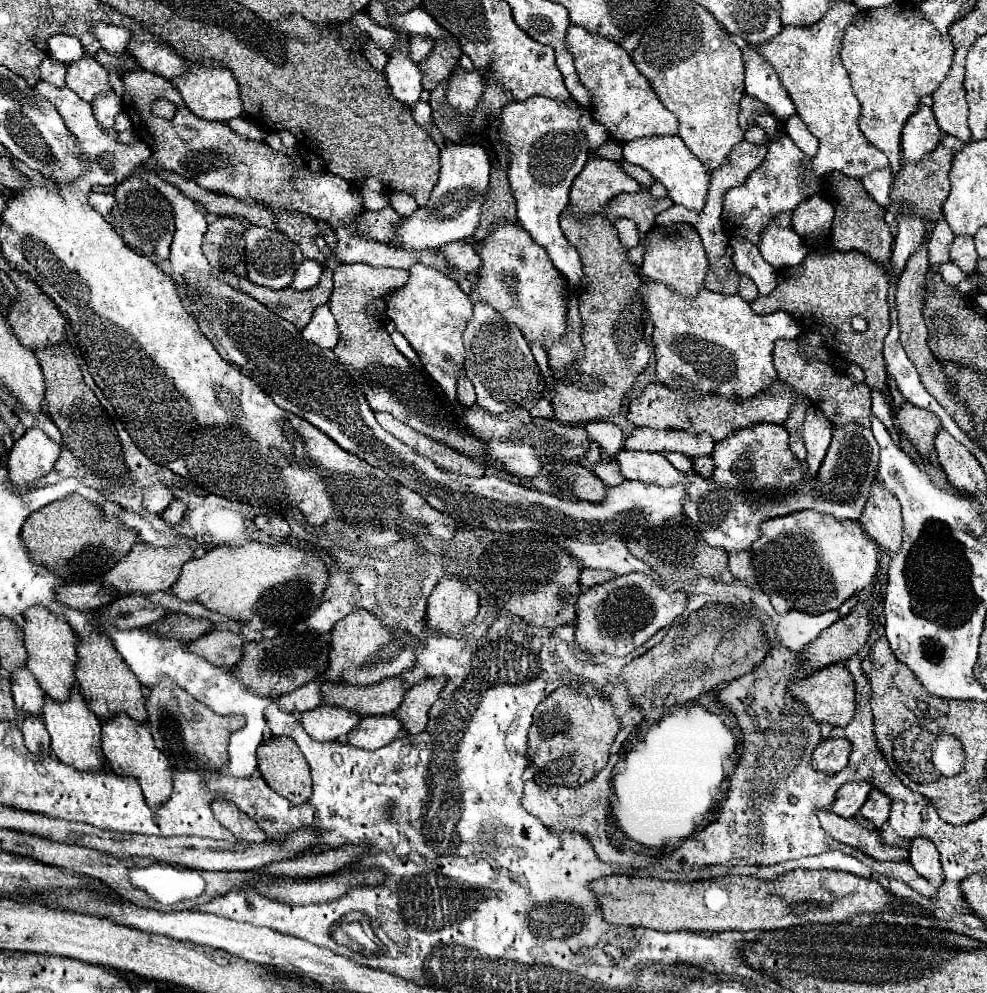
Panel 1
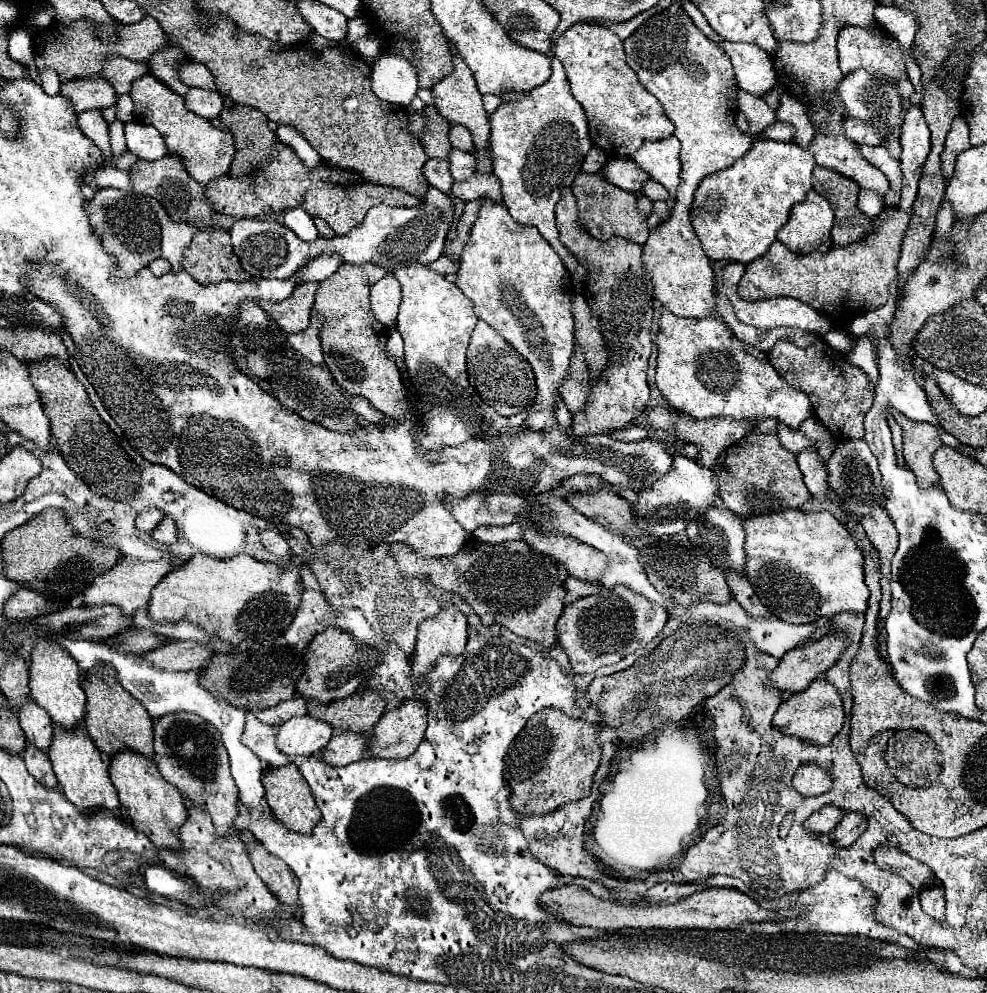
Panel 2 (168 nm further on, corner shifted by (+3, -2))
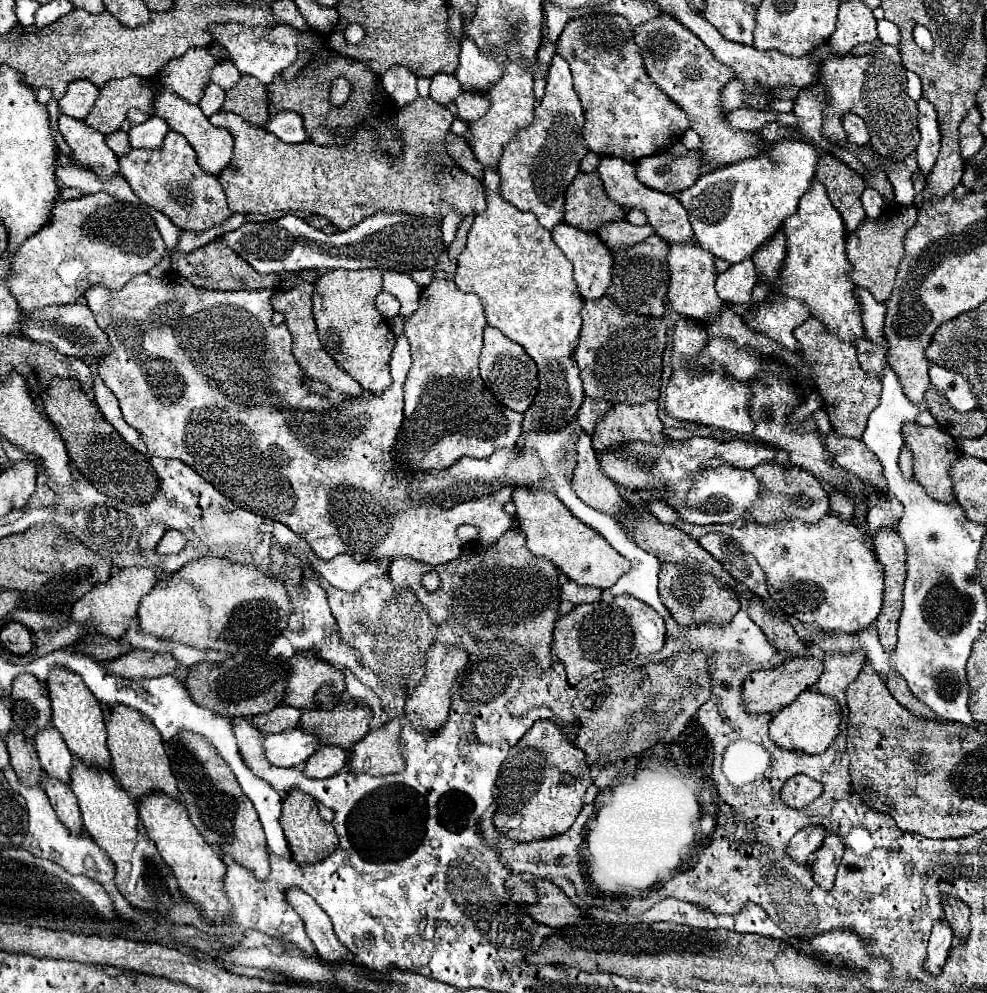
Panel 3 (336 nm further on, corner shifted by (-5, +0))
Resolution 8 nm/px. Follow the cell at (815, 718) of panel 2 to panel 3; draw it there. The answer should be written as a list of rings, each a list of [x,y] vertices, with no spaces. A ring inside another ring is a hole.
[[[805,690],[789,706],[779,710],[769,722],[769,738],[783,750],[803,750],[807,754],[823,754],[831,740],[839,734],[839,704],[815,690]]]

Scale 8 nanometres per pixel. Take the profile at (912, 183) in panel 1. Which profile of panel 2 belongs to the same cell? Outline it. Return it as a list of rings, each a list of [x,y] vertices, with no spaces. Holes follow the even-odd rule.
[[[957,116],[953,120],[953,126],[951,126],[947,140],[945,140],[945,148],[941,152],[941,174],[943,174],[945,180],[949,180],[953,176],[953,166],[955,166],[957,154],[961,154],[967,148],[971,148],[969,126],[961,116]]]

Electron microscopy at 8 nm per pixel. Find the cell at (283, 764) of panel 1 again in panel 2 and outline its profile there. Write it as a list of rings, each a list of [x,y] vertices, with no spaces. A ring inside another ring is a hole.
[[[285,764],[281,768],[267,768],[263,772],[263,788],[265,788],[265,800],[269,804],[269,808],[273,810],[273,814],[287,824],[287,828],[295,830],[295,832],[303,832],[303,834],[311,834],[315,822],[321,818],[319,808],[313,800],[313,794],[307,786],[307,780],[299,774],[299,768],[295,768],[295,764]]]

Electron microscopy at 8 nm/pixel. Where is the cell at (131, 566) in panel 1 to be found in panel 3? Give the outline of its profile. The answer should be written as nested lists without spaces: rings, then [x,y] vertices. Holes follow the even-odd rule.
[[[119,568],[113,570],[111,578],[99,586],[95,586],[91,592],[87,592],[83,598],[79,598],[73,608],[71,608],[71,620],[87,628],[89,632],[103,634],[107,638],[119,640],[127,626],[129,620],[137,616],[137,608],[141,598],[151,592],[155,586],[155,570],[153,568]]]

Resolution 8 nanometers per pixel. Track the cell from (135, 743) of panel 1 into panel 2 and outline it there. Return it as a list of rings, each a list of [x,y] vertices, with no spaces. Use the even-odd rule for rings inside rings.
[[[123,750],[111,758],[109,776],[111,776],[113,786],[117,788],[119,802],[125,816],[139,830],[143,830],[151,840],[155,840],[155,846],[179,850],[177,832],[179,832],[179,826],[187,820],[185,804],[183,804],[181,792],[159,774],[155,762],[139,752]]]

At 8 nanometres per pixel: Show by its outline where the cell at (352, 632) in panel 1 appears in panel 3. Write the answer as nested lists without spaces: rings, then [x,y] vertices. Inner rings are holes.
[[[313,652],[305,654],[295,654],[289,658],[289,678],[287,678],[287,688],[281,704],[299,708],[299,710],[331,710],[335,708],[335,700],[341,698],[345,690],[345,676],[325,660],[319,660]]]

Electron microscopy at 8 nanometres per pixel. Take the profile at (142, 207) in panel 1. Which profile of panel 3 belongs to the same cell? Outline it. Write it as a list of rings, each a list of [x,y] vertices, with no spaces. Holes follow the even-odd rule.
[[[105,192],[81,196],[77,200],[57,202],[51,210],[49,222],[29,236],[13,254],[11,260],[11,276],[5,280],[11,296],[17,300],[23,312],[33,312],[51,304],[77,304],[83,302],[85,292],[99,284],[109,290],[119,290],[129,282],[135,274],[143,274],[151,270],[167,252],[163,238],[159,236],[151,216],[141,206],[125,204],[115,200]]]

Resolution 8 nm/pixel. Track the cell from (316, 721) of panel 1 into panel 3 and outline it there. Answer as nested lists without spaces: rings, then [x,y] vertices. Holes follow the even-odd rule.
[[[291,728],[281,734],[267,734],[263,740],[265,758],[273,766],[293,768],[311,756],[319,746],[317,736],[303,732],[301,728]]]

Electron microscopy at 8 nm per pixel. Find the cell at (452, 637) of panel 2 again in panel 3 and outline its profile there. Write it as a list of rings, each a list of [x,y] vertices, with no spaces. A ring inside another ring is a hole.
[[[431,644],[427,650],[427,660],[425,660],[425,676],[423,684],[405,700],[405,716],[411,720],[411,726],[417,732],[423,732],[425,736],[431,736],[439,732],[439,728],[445,726],[449,718],[449,708],[451,708],[451,690],[455,686],[455,680],[463,674],[463,668],[467,666],[467,652],[463,648],[449,648],[447,644]]]

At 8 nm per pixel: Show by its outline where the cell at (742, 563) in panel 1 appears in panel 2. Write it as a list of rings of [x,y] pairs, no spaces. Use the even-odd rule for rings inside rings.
[[[729,570],[727,572],[727,582],[729,582],[729,588],[731,588],[731,594],[733,598],[745,608],[745,612],[749,616],[771,616],[771,612],[759,602],[751,582],[747,580],[747,576],[743,572],[737,572],[737,570]]]

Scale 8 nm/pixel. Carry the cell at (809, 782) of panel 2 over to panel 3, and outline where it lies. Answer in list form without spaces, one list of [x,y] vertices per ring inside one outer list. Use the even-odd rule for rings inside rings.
[[[799,774],[785,782],[785,786],[781,788],[781,800],[789,808],[805,808],[809,802],[819,798],[821,792],[823,786],[817,784],[817,780]]]

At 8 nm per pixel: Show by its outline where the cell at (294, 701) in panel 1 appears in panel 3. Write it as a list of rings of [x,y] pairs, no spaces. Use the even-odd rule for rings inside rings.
[[[277,706],[271,712],[251,716],[249,720],[253,726],[257,726],[257,730],[261,730],[261,734],[273,734],[273,732],[283,732],[287,728],[295,728],[299,716],[301,716],[299,708]]]

